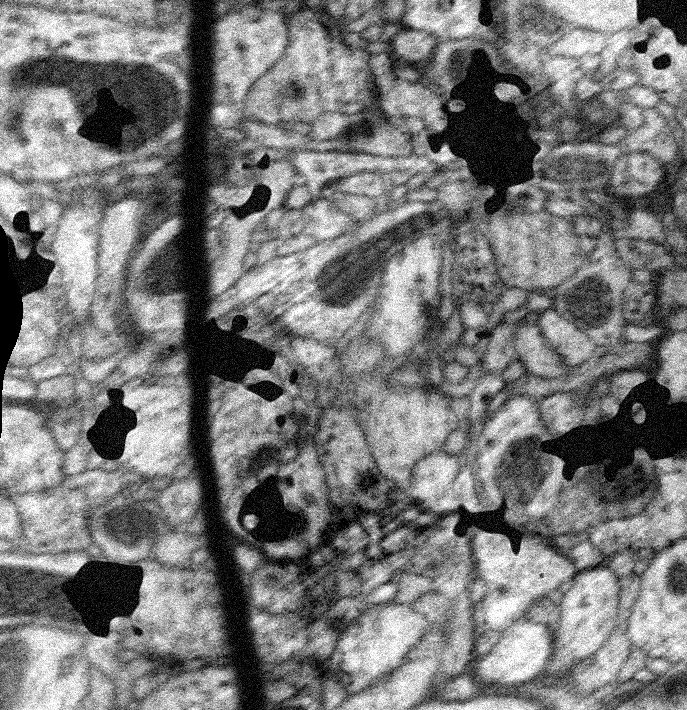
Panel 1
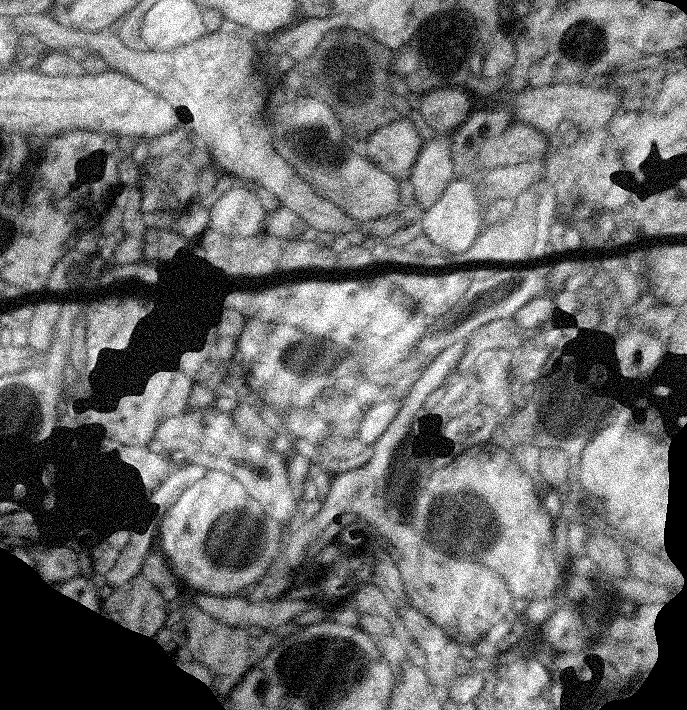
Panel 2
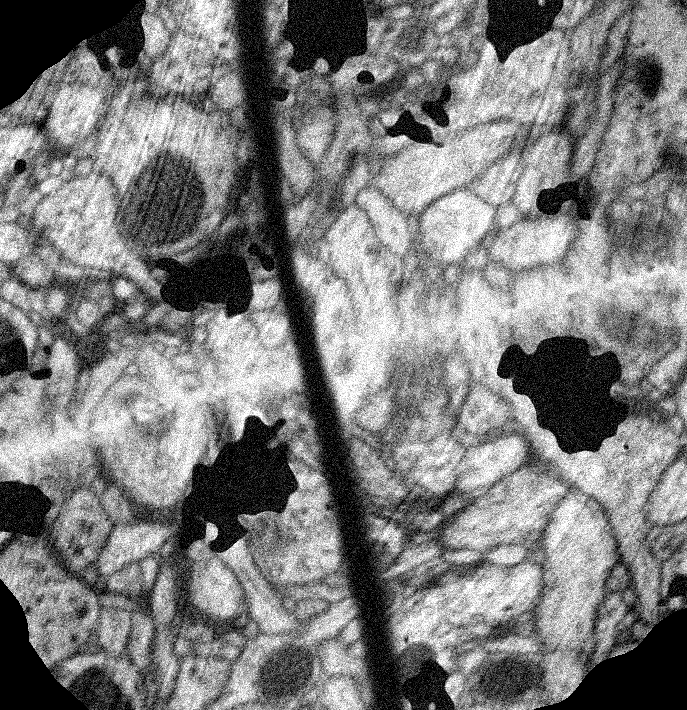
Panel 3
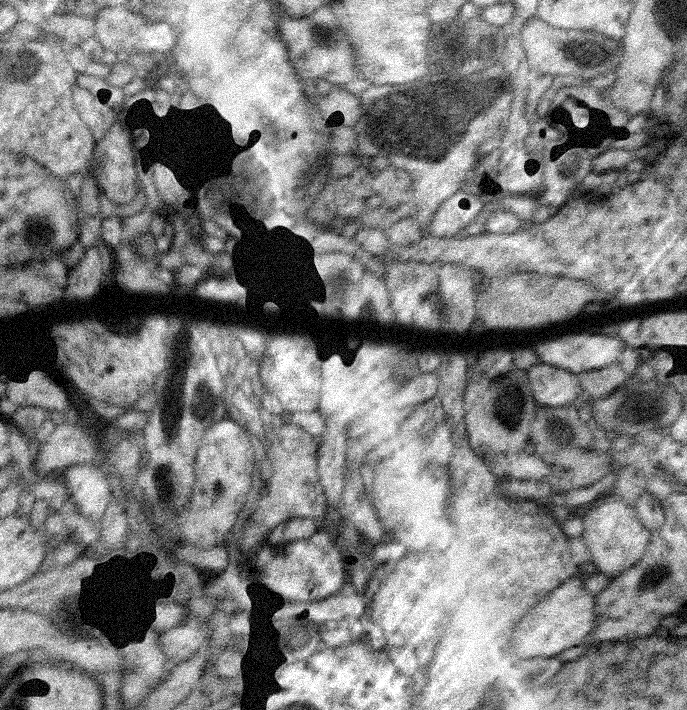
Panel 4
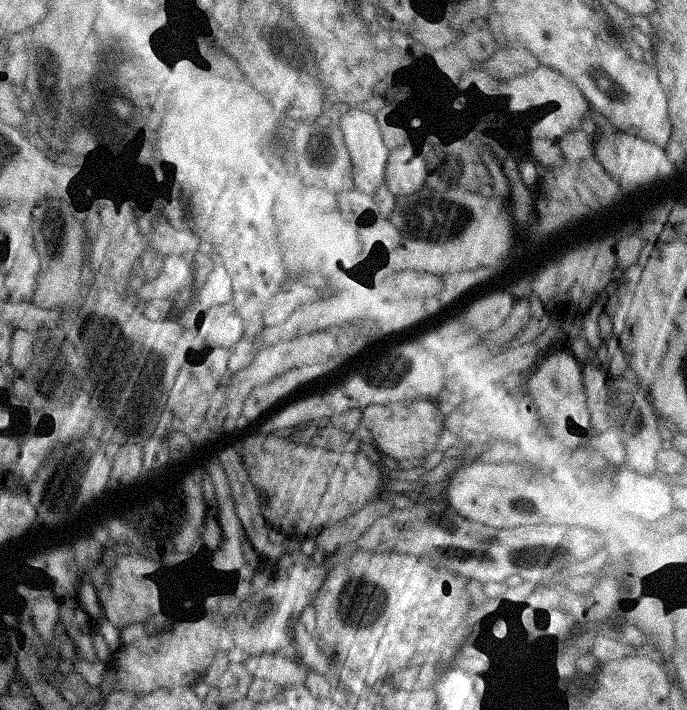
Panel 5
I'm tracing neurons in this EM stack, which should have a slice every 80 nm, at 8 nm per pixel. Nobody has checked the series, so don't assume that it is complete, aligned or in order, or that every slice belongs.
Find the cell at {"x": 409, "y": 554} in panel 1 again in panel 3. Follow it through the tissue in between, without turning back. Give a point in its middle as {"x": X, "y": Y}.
{"x": 461, "y": 604}

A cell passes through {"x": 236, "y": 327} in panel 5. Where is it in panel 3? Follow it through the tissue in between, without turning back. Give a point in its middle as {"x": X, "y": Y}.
{"x": 316, "y": 129}

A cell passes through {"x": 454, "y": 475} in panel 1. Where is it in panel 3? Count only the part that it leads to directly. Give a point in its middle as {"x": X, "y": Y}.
{"x": 490, "y": 463}

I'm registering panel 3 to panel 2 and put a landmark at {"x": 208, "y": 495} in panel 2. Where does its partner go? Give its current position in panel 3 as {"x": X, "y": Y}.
{"x": 186, "y": 439}

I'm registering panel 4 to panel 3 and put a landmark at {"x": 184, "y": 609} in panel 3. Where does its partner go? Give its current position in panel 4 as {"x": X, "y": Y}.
{"x": 54, "y": 481}

